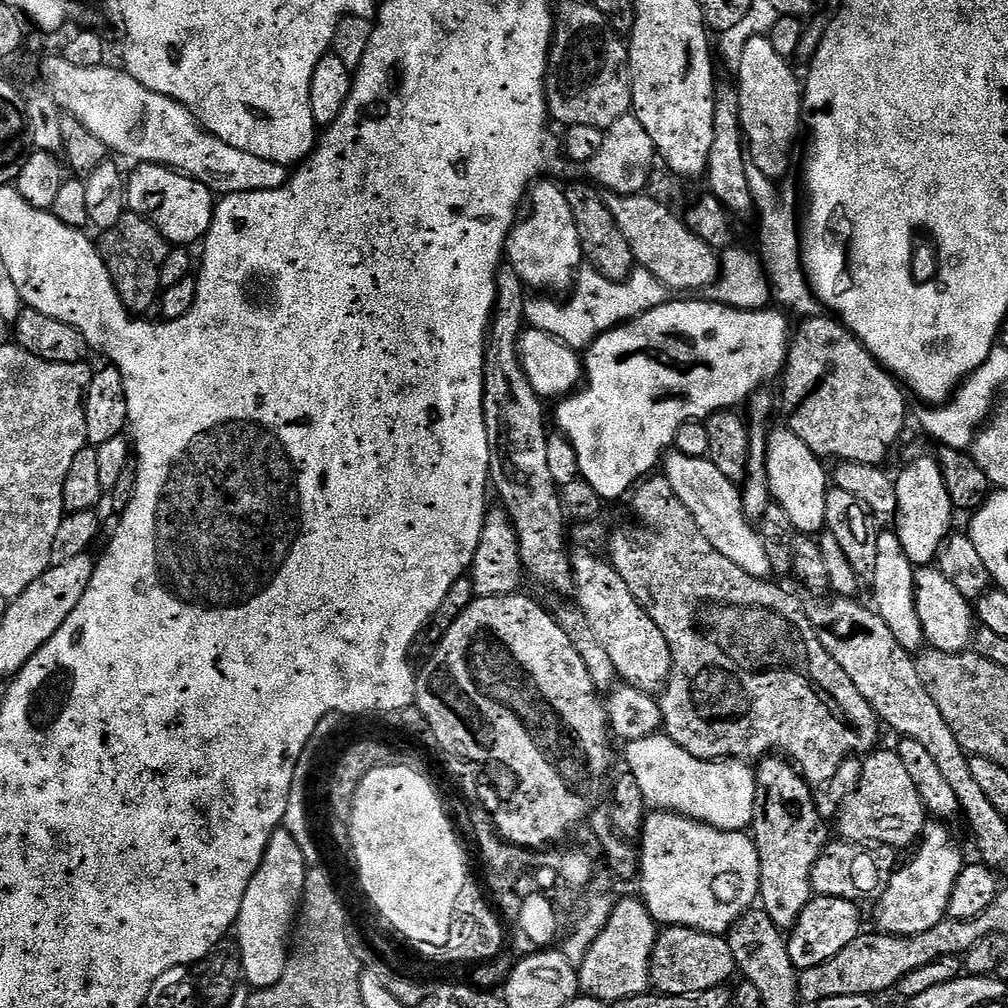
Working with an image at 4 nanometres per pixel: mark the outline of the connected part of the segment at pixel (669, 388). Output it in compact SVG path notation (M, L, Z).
M672 298L668 303L642 314L638 318L620 324L616 328L603 332L586 350L583 357L583 371L586 379L579 390L566 395L556 405L556 424L563 436L568 439L570 446L574 446L574 454L577 455L580 476L594 490L598 490L601 501L616 500L619 496L627 497L635 489L641 480L645 479L653 471L652 468L661 463L662 457L675 445L678 430L691 420L704 422L709 416L716 412L735 409L735 404L743 405L751 397L752 393L759 391L766 380L772 380L781 375L784 370L784 361L788 359L788 346L790 343L789 317L780 310L765 310L755 312L754 310L738 310L725 304L717 304L711 299L696 300L700 298Z

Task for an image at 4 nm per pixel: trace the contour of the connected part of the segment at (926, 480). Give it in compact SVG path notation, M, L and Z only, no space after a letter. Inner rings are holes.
M935 455L920 456L917 460L912 460L900 472L900 477L895 477L896 493L898 494L898 506L894 517L894 531L896 536L902 542L902 550L906 558L913 566L928 566L933 563L940 555L940 547L948 539L952 528L952 515L954 509L952 499L948 493L946 482L942 478L939 459Z

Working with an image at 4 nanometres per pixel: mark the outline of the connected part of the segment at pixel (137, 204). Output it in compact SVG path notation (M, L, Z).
M140 164L126 180L126 204L131 211L145 216L154 227L160 231L169 245L192 246L192 243L203 241L212 225L214 211L214 194L202 182L191 180L183 172L176 172L172 168L164 168L160 164Z

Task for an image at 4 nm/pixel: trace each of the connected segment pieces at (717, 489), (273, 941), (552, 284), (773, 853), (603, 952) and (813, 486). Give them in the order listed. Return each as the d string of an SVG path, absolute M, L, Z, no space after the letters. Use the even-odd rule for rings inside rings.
M669 451L662 460L662 474L674 494L678 494L678 502L690 510L698 530L702 530L702 538L722 554L722 558L730 558L734 566L746 570L759 580L769 579L773 575L770 560L766 558L766 546L762 546L762 538L754 527L753 521L744 513L744 498L738 484L726 478L707 456L690 458L690 454Z
M277 830L266 846L266 854L262 858L254 878L250 878L250 886L246 886L246 894L242 898L240 913L234 925L234 940L240 952L243 979L245 981L248 979L252 983L253 989L274 986L274 982L278 982L278 978L282 978L282 970L286 970L290 937L293 935L294 921L297 919L298 909L302 904L304 883L309 867L297 842L294 842L294 838L288 832Z
M541 178L530 189L530 204L532 200L532 213L516 223L508 235L506 249L507 263L516 271L518 278L522 278L525 289L535 290L540 294L560 294L556 292L571 293L578 275L578 269L585 263L582 246L578 242L578 226L574 226L574 214L570 214L570 202L567 191L559 188L557 181L552 178Z
M769 754L755 765L756 797L754 798L754 818L750 825L750 835L758 850L760 863L760 894L759 907L781 930L791 930L798 922L802 910L813 898L812 868L820 853L828 847L829 826L826 820L819 816L816 809L816 797L813 785L809 784L799 771L787 759L776 754Z
M621 898L615 903L607 924L587 950L578 966L581 993L609 1004L649 991L649 958L658 935L658 925L642 900Z
M787 426L772 428L768 434L768 485L775 503L790 514L793 529L800 534L819 534L825 531L826 498L830 480L823 476L825 461L815 456Z

